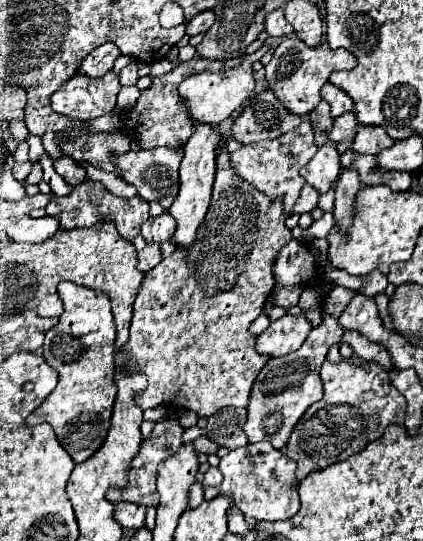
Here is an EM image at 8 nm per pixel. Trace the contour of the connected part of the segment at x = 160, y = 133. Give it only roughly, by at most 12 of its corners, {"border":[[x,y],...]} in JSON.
{"border":[[223,60],[177,64],[123,116],[143,148],[181,148],[193,122],[179,84],[223,72]]}

